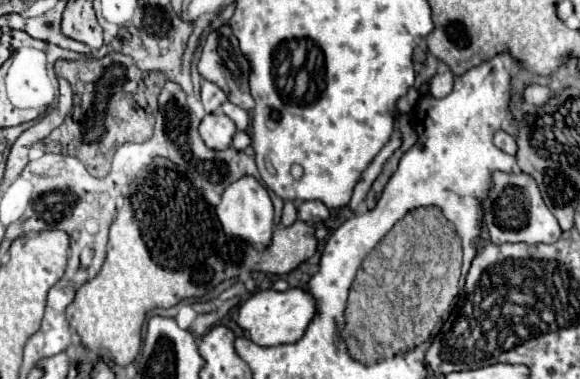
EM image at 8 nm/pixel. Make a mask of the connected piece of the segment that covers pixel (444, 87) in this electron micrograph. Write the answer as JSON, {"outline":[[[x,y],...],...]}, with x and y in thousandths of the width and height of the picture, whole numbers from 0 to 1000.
{"outline":[[[767,187],[760,198],[750,198],[740,214],[740,245],[750,251],[750,256],[774,251],[778,245],[778,230],[781,230],[781,193],[778,187]]]}

